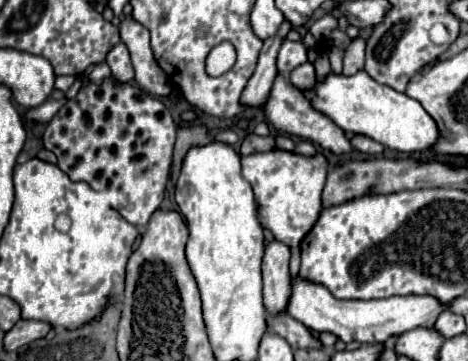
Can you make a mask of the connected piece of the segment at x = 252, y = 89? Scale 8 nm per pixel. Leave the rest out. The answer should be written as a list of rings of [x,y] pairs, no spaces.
[[[283,21],[281,27],[277,29],[277,33],[269,39],[263,41],[263,49],[261,49],[261,55],[259,55],[259,63],[257,63],[257,69],[253,73],[253,77],[249,79],[245,91],[243,91],[243,97],[241,97],[241,103],[243,105],[249,105],[249,107],[261,107],[265,101],[267,101],[267,95],[269,95],[269,89],[273,85],[273,79],[277,75],[277,67],[275,67],[275,57],[277,57],[277,51],[283,43],[283,39],[287,37],[291,29],[291,23],[289,21]]]

